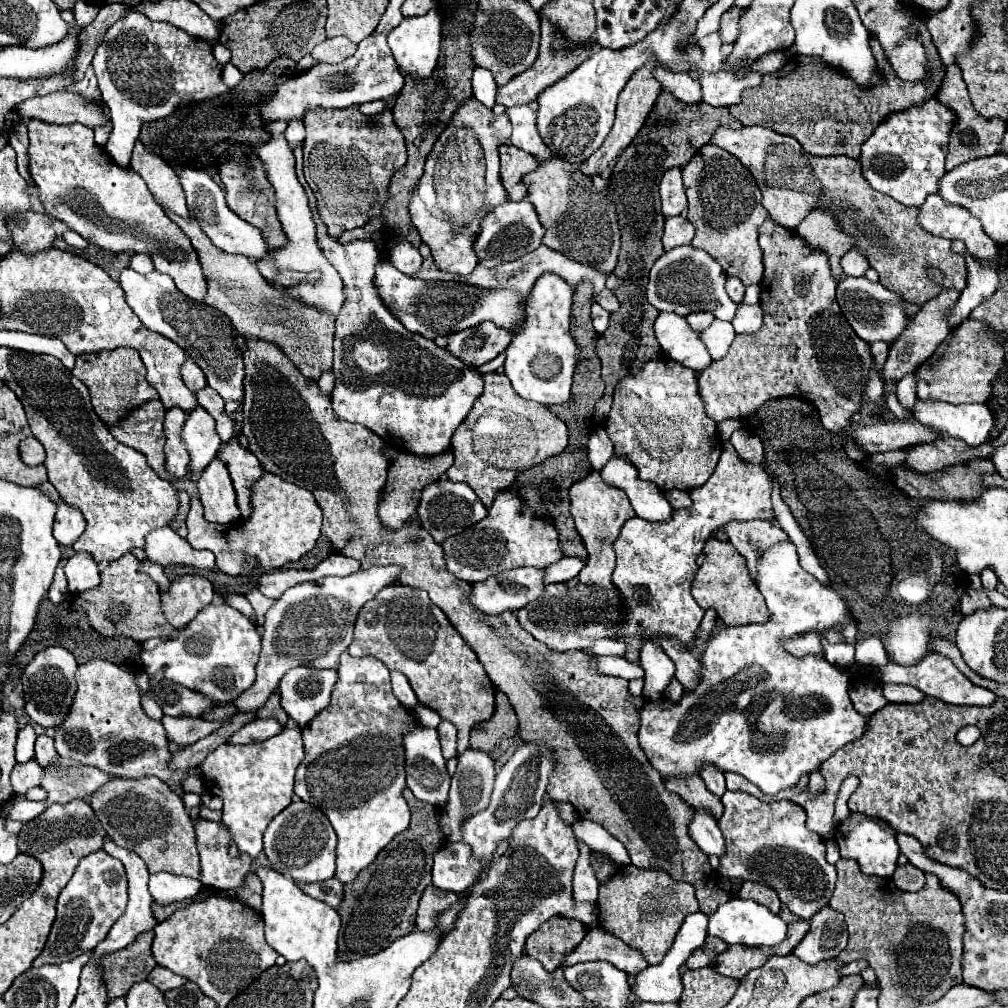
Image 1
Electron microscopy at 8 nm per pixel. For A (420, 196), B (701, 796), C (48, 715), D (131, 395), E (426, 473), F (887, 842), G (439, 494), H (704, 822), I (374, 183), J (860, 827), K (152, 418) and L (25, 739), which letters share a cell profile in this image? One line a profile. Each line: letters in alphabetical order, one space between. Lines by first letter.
A
B
C
D
E
F J
G
H
I
K
L

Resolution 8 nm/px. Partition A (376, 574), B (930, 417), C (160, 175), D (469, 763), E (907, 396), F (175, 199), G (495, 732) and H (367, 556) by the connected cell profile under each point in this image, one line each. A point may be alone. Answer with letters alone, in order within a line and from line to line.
A
B
C F
D
E
G
H

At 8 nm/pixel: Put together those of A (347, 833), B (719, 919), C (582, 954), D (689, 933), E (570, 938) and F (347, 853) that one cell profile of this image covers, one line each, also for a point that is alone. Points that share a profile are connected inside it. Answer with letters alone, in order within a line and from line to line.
A F
B
C
D
E

